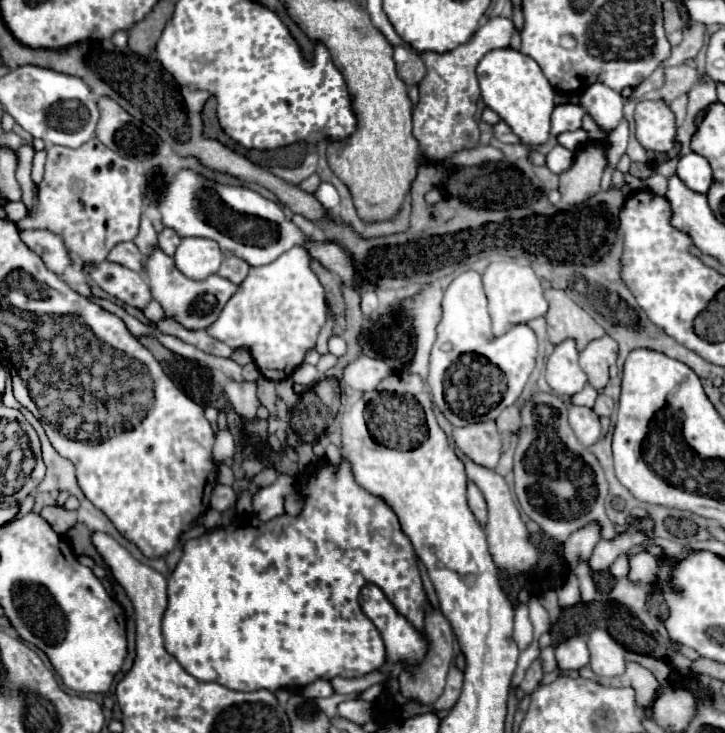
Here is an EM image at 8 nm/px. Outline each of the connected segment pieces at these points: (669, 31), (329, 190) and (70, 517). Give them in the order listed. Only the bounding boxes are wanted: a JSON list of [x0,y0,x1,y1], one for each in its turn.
[[664,2,684,46],[314,182,340,210],[40,506,78,536]]

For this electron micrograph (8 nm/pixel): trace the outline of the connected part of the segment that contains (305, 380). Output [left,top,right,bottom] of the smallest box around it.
[290,364,320,386]

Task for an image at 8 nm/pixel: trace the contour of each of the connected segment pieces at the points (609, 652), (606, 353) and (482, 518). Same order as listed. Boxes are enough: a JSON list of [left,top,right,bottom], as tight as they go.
[[588,628,626,678],[580,336,618,390],[468,482,488,526]]

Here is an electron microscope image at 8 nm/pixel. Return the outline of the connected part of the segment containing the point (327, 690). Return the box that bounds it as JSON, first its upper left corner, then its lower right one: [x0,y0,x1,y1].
[302,680,334,698]

